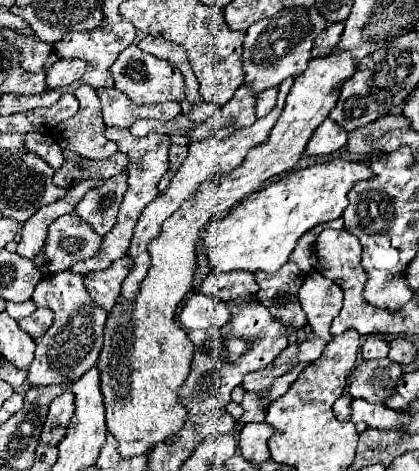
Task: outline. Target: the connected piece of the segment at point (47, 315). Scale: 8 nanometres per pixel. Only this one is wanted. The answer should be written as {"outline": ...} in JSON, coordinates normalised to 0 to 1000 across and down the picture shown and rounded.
{"outline":[[[91,652],[72,673],[43,682],[43,690],[76,715],[100,715],[129,682],[129,665],[115,652]]]}

